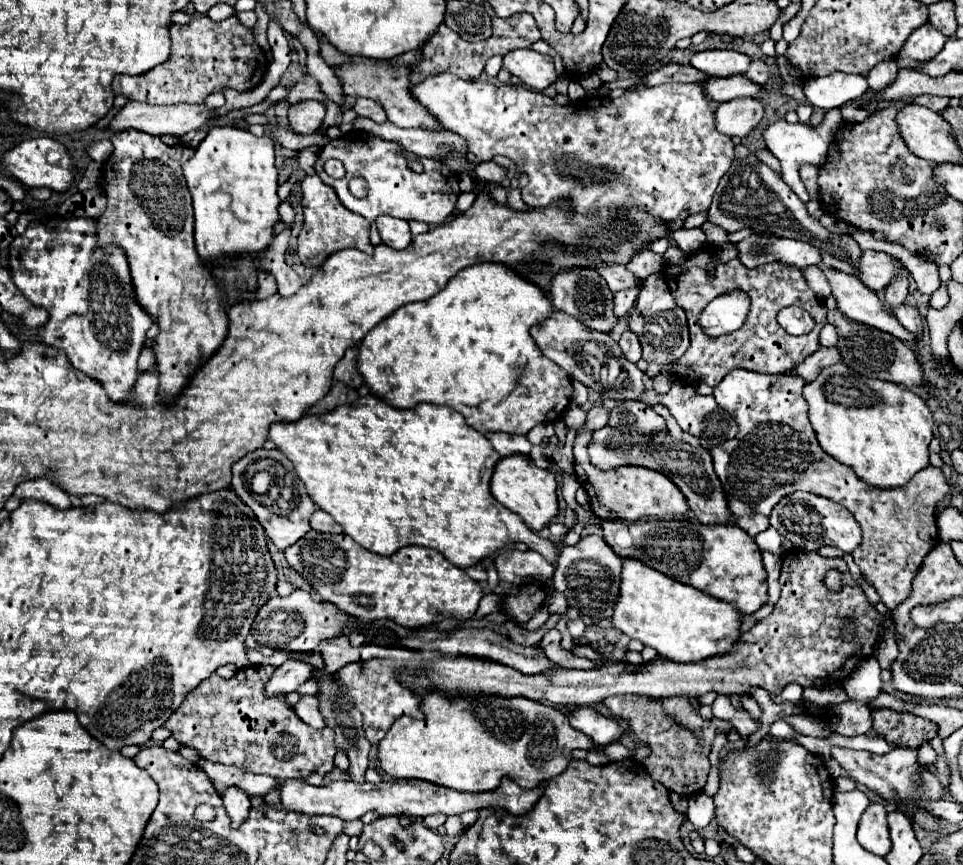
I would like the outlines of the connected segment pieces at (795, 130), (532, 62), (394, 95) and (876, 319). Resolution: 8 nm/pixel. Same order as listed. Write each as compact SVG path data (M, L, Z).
M839 108L829 110L824 120L819 126L809 126L809 124L789 124L787 120L777 120L775 124L771 124L765 130L765 142L767 148L771 150L771 154L781 162L783 168L783 180L787 182L787 186L801 198L801 202L809 202L809 194L805 190L805 184L799 176L799 166L813 162L813 164L823 164L826 161L829 145L835 138L839 126L843 123L843 118Z
M531 48L511 50L507 56L503 56L503 66L523 84L535 90L545 90L557 80L553 58L549 54L539 54Z
M353 56L353 62L347 66L335 68L335 74L339 76L339 80L343 84L343 92L349 96L347 108L355 102L355 98L365 96L365 98L379 102L385 108L389 122L393 122L399 128L421 128L421 130L429 130L429 132L447 132L447 128L435 116L431 116L431 112L419 100L415 100L411 96L411 92L407 88L409 66L391 66L385 60Z
M823 266L823 274L827 276L833 296L837 300L837 310L843 312L847 318L855 320L855 322L863 322L867 326L879 328L883 332L889 332L905 342L913 340L907 330L895 320L895 316L891 316L879 302L875 290L867 288L861 280L857 280L855 276L843 274L835 268Z

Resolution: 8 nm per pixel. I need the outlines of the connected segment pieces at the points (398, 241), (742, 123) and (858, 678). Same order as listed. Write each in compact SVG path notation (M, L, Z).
M379 216L375 220L377 230L381 234L383 244L395 248L395 250L403 250L411 244L411 232L409 232L409 224L405 220L393 218L393 216Z
M739 98L723 102L715 110L717 130L727 136L745 138L763 118L763 106L757 98Z
M867 656L843 682L847 700L833 706L831 728L843 736L865 734L873 726L871 702L881 694L881 668L875 656Z

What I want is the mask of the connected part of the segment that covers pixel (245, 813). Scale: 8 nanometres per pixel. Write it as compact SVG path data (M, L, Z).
M227 788L227 792L221 798L231 818L231 828L239 828L249 818L249 810L251 810L249 796L239 788Z

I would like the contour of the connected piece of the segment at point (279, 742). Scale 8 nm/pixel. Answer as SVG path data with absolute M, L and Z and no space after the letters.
M247 666L229 680L211 674L185 696L163 726L181 746L197 750L209 762L235 764L281 780L331 772L337 752L335 730L313 730L285 702L285 694L267 696L265 686L275 670L275 666Z

